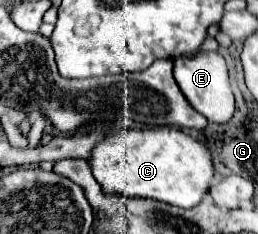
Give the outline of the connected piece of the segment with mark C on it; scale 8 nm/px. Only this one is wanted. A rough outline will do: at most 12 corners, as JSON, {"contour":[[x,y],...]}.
{"contour":[[180,128],[126,130],[88,158],[108,194],[192,208],[214,162]]}

